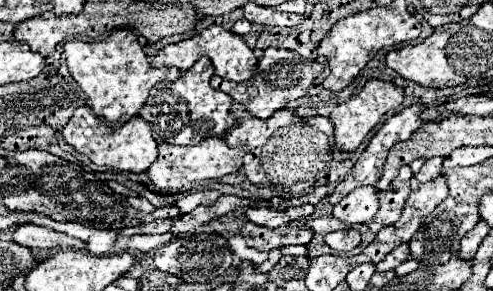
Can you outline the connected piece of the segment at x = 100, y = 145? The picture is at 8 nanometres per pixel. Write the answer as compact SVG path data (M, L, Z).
M82 105L74 111L74 115L66 123L62 135L64 135L68 145L72 145L78 153L86 155L92 163L112 167L112 169L120 169L120 171L144 173L150 167L150 163L154 163L154 157L158 157L158 149L156 149L158 143L152 139L150 125L146 121L142 121L142 117L138 117L138 115L132 117L122 127L112 129L112 127L106 127L92 113L92 109L88 105Z

